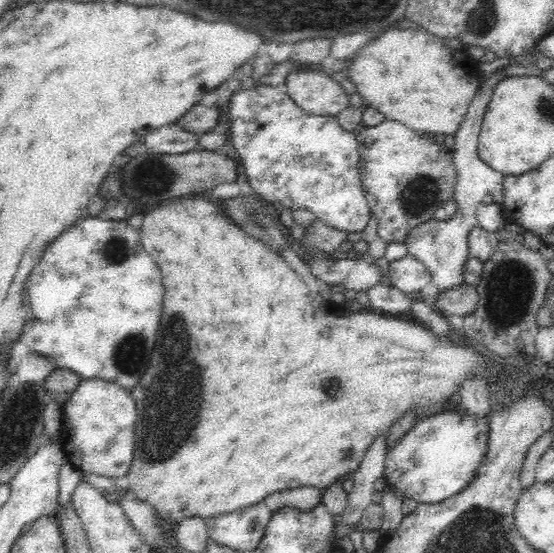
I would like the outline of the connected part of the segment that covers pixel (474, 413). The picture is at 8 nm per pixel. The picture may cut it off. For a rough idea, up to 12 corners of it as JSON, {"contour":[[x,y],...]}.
{"contour":[[485,379],[459,389],[464,409],[481,420],[493,413]]}

